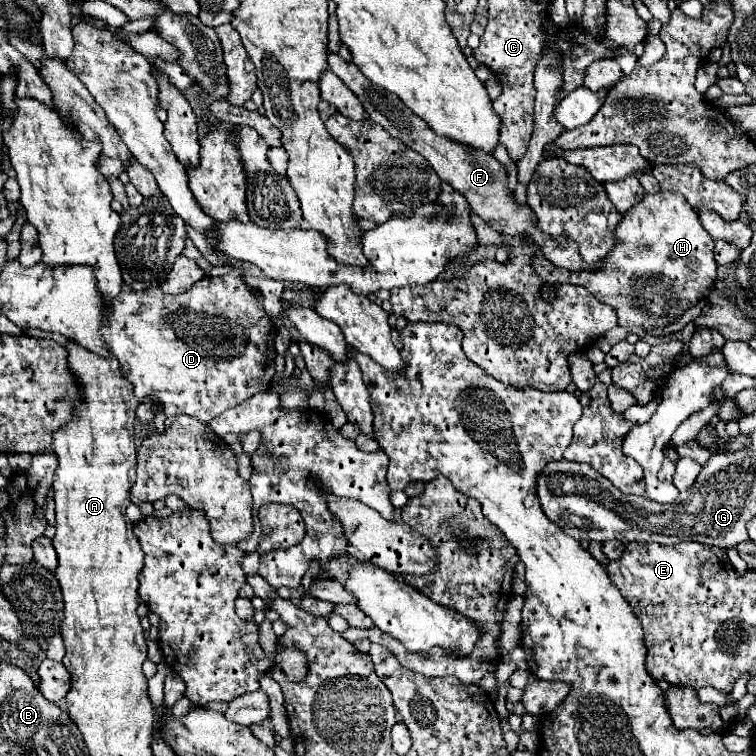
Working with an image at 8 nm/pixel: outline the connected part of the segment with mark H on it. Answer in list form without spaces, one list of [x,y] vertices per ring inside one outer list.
[[[672,192],[646,194],[640,204],[624,214],[616,228],[618,244],[606,256],[602,268],[576,272],[556,268],[546,260],[534,258],[534,270],[548,286],[570,282],[590,290],[600,302],[610,304],[618,314],[618,326],[660,330],[680,320],[680,316],[698,304],[716,282],[716,260],[712,256],[714,240],[702,228],[698,214],[686,204],[684,196]]]

